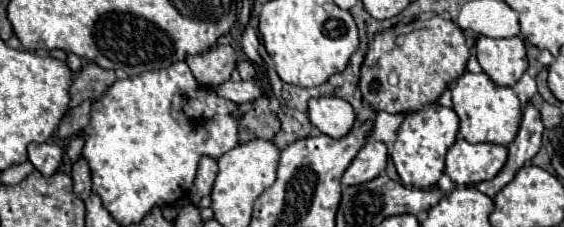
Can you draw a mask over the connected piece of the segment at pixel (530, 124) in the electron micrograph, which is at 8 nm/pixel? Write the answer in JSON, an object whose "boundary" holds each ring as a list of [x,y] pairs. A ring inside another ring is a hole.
{"boundary":[[[526,105],[524,107],[524,115],[522,115],[522,123],[520,123],[520,131],[516,135],[516,139],[508,145],[508,153],[510,153],[510,159],[506,161],[506,165],[500,169],[500,173],[488,181],[480,181],[476,185],[472,185],[474,189],[478,189],[480,193],[488,195],[490,199],[496,197],[496,193],[508,185],[516,171],[528,163],[540,149],[540,139],[542,139],[542,121],[540,121],[540,113],[534,105]]]}

